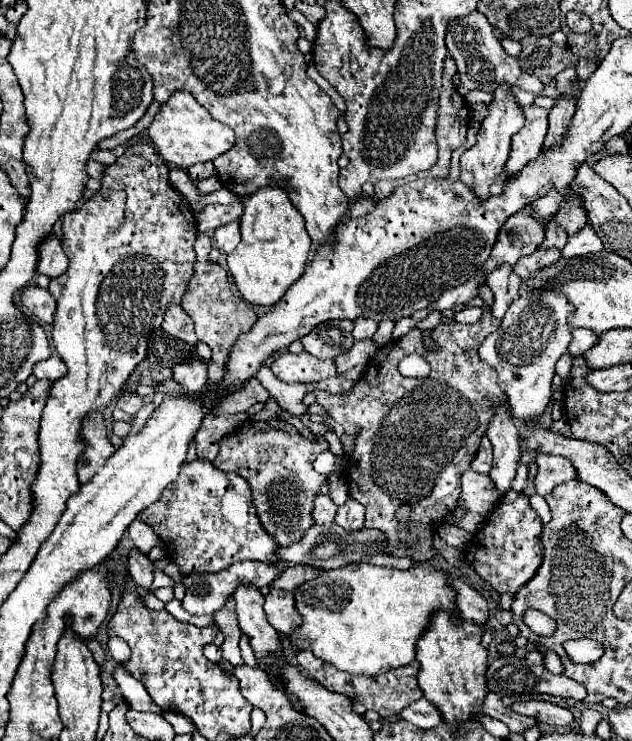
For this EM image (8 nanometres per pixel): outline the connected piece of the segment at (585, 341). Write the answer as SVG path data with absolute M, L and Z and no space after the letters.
M575 329L573 331L573 343L569 345L567 351L573 357L579 357L585 351L589 351L597 341L599 341L599 335L595 331L591 331L591 329Z

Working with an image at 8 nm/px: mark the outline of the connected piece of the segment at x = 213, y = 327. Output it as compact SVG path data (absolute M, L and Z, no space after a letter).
M199 233L197 241L195 241L195 253L197 253L195 275L185 291L181 307L193 319L199 341L205 341L211 347L212 359L208 364L208 383L217 385L223 378L225 361L227 361L233 345L237 343L241 333L245 333L253 327L253 323L257 321L257 315L243 299L235 297L235 293L229 285L227 271L217 263L209 263L209 251L211 251L211 239L205 233Z

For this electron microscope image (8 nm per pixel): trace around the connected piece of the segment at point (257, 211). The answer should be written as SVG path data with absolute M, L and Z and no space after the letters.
M261 187L241 199L241 203L241 243L227 257L229 271L243 299L253 305L273 305L305 273L311 239L303 227L301 213L293 207L289 193L281 191L281 187Z

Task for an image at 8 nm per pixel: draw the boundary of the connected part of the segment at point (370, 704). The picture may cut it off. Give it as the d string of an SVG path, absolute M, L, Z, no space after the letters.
M303 651L299 655L301 659L301 665L303 669L313 677L317 679L321 685L325 685L327 689L331 691L337 691L337 693L343 693L347 697L357 697L359 703L363 703L367 709L373 709L377 711L381 717L389 719L393 717L395 713L403 711L407 705L411 705L413 701L417 701L419 697L423 697L423 691L417 683L417 671L419 671L419 663L417 661L411 661L409 665L403 665L403 667L397 667L385 675L377 675L377 677L363 677L363 675L351 675L351 673L345 673L345 671L339 671L335 669L331 663L325 663L321 659L317 659L315 655L311 655L311 651Z

